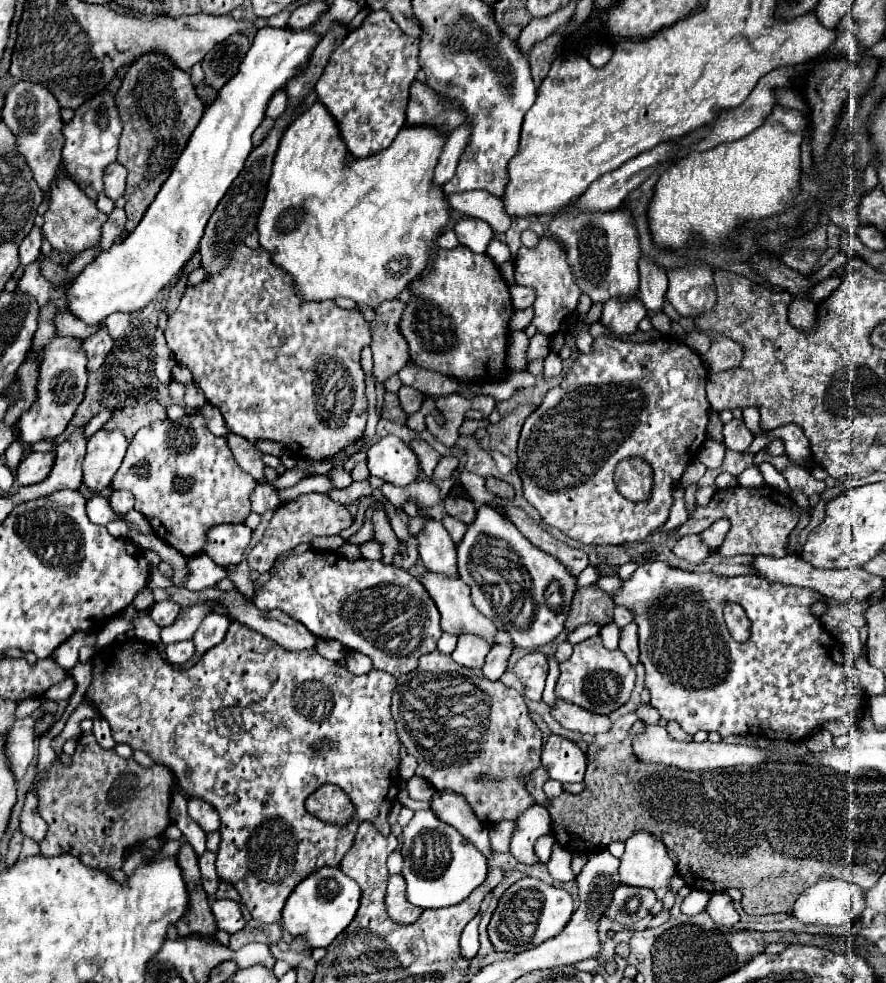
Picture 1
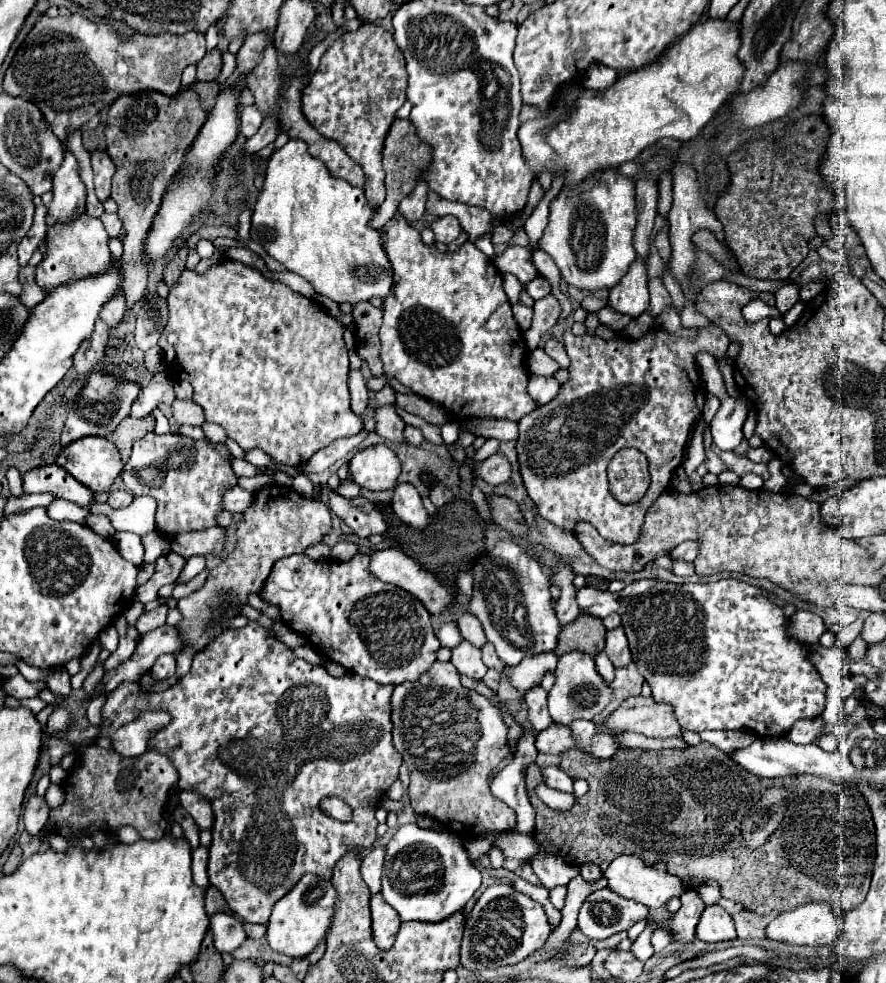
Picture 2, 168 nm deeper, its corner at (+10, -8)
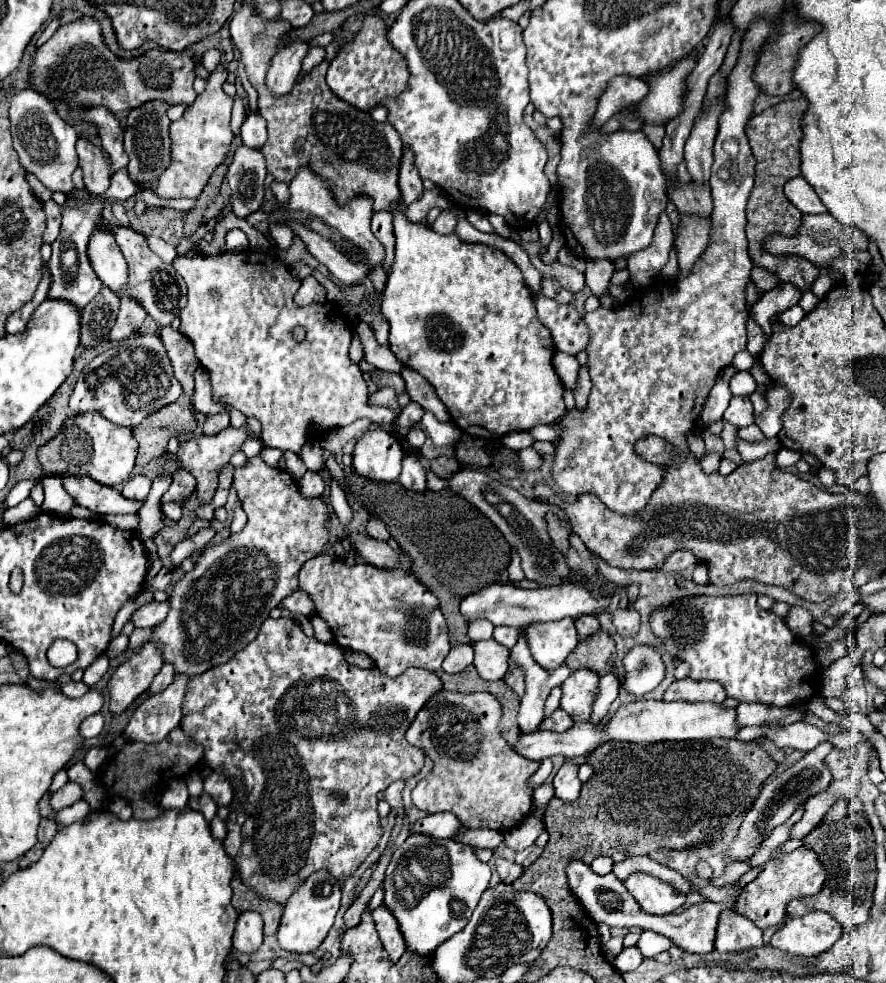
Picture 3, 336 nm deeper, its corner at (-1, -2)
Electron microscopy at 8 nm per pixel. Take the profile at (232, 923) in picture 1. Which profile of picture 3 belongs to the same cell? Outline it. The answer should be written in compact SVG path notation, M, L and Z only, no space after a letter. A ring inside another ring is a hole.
M258 912L240 914L234 930L234 950L252 954L262 944L262 918Z

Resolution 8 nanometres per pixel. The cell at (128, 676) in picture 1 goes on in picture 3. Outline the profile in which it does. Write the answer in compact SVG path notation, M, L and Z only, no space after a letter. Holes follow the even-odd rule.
M268 618L262 624L256 640L252 640L242 652L236 652L236 656L230 662L220 664L220 666L204 672L204 674L192 678L188 682L186 696L184 696L184 702L182 702L184 718L182 718L180 726L184 728L184 732L192 740L196 740L204 746L206 766L214 772L226 774L232 782L238 784L234 800L230 804L232 810L230 810L230 816L228 816L228 830L230 830L230 834L242 834L242 838L246 838L252 846L250 854L246 854L246 856L238 854L234 858L240 880L248 888L256 890L258 894L262 894L266 898L276 900L278 904L286 904L290 894L316 870L328 870L336 880L346 882L352 876L352 872L366 860L366 856L376 848L376 844L382 836L380 816L376 812L376 806L378 806L376 794L386 790L386 786L396 782L396 780L408 780L408 778L416 776L424 766L424 758L426 758L424 750L408 744L404 734L410 728L416 714L420 712L420 708L424 708L424 704L434 696L434 692L438 692L442 688L444 686L442 686L440 678L434 672L428 672L428 670L422 670L422 668L408 668L408 672L404 672L400 678L392 680L376 668L364 670L364 668L352 666L344 660L340 646L324 644L324 642L318 642L316 638L308 638L302 632L300 624L292 618L278 618L278 620Z

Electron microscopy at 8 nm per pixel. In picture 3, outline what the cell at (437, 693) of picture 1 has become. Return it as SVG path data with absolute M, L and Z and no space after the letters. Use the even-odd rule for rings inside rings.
M442 690L420 710L420 714L406 732L406 740L422 748L426 756L434 760L434 770L424 780L420 780L412 792L412 800L420 810L430 814L452 812L468 828L506 830L526 820L532 810L532 788L528 788L528 780L532 778L532 772L540 768L540 762L522 758L512 752L508 742L498 732L500 718L502 706L488 692L458 694Z

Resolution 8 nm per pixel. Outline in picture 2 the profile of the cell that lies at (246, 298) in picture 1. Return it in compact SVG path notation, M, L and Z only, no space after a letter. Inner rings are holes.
M223 260L215 266L211 266L203 274L183 270L175 288L169 292L167 304L169 304L169 318L167 318L165 330L159 338L159 346L161 346L161 350L165 354L165 362L167 362L167 372L173 372L175 380L187 380L193 386L193 402L203 406L205 420L225 428L227 436L231 440L235 440L243 450L259 448L281 464L301 466L317 450L329 446L331 442L335 442L339 438L355 436L363 430L363 422L351 412L351 406L349 406L349 356L347 356L347 348L345 348L345 340L343 340L343 332L347 330L347 326L335 318L331 318L327 312L323 312L311 298L305 298L303 294L293 292L289 286L285 286L281 282L271 282L271 280L263 278L263 274L255 266L247 266L247 264L235 262L235 260Z

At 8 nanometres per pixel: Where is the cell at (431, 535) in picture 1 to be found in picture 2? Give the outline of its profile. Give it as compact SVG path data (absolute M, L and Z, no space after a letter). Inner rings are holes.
M397 484L393 492L395 496L391 500L391 506L397 518L401 518L405 526L413 526L413 530L421 530L421 526L429 522L429 514L421 502L419 492L411 484Z

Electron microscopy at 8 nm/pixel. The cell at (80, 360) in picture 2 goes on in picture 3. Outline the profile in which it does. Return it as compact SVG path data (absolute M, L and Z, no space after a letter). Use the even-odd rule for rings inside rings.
M102 286L100 294L80 312L80 344L98 346L100 340L112 330L118 308L120 298L108 286Z

